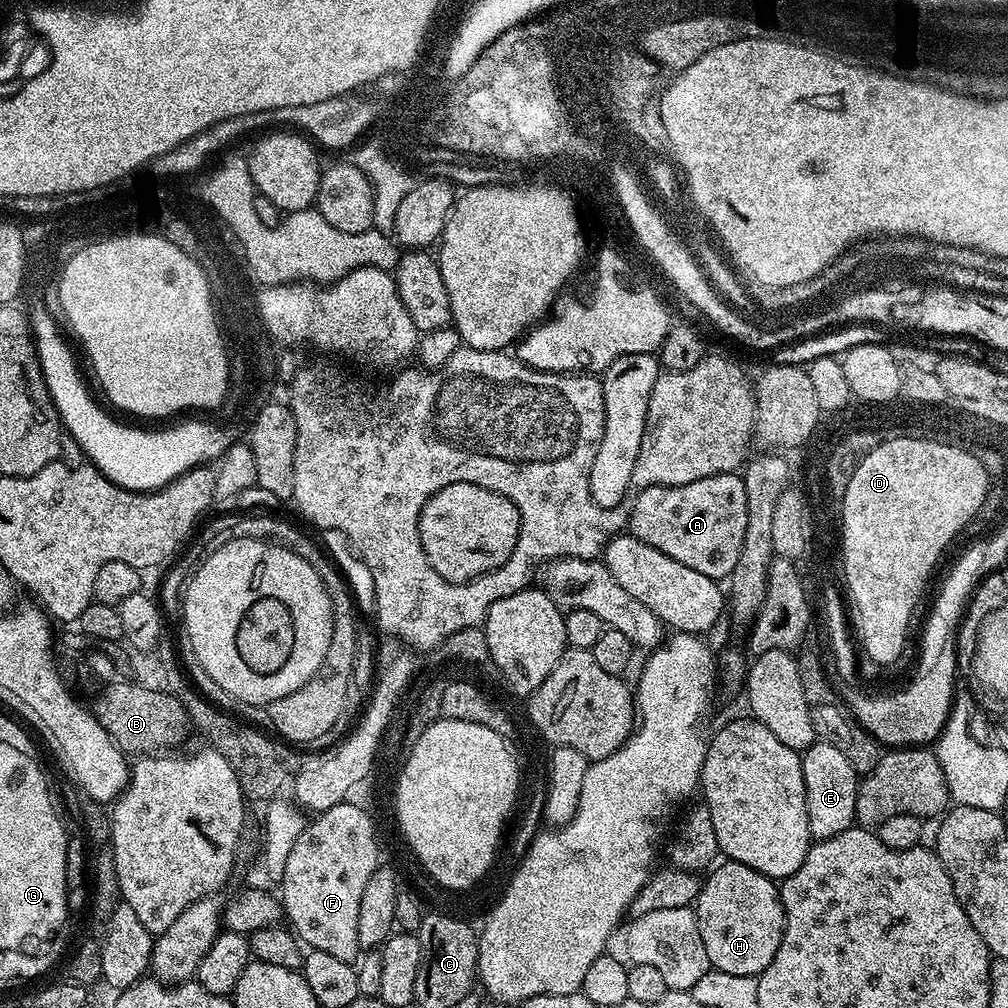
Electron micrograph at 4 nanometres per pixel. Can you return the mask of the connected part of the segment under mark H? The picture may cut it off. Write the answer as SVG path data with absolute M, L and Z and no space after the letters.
M731 862L713 867L707 876L696 895L694 911L709 965L726 974L759 976L774 962L784 933L784 907L777 881L750 866Z

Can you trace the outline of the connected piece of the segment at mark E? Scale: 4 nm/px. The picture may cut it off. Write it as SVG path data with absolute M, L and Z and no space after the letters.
M817 739L815 744L805 748L802 762L802 778L806 786L806 818L808 834L813 841L834 838L834 834L842 834L842 830L856 824L856 789L858 774L846 754L838 750L830 742Z

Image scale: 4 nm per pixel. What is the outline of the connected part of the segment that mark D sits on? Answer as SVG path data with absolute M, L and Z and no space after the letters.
M884 438L880 445L870 449L870 451L859 458L859 464L853 470L853 476L846 486L843 511L843 527L842 527L842 545L844 557L844 582L846 585L846 596L850 601L850 624L857 632L860 631L860 640L858 636L858 644L864 652L876 664L892 664L899 658L903 652L906 652L909 633L905 632L904 624L913 617L913 600L915 593L920 592L923 588L929 587L932 574L937 571L941 560L936 557L936 552L947 550L944 540L952 540L952 532L956 532L956 528L960 528L960 524L964 524L964 520L968 520L968 516L972 516L972 508L980 504L980 500L984 497L984 472L980 472L980 464L976 464L976 460L972 460L972 456L964 456L964 452L956 452L956 448L943 448L940 444L929 444L928 441L907 440L903 438Z

